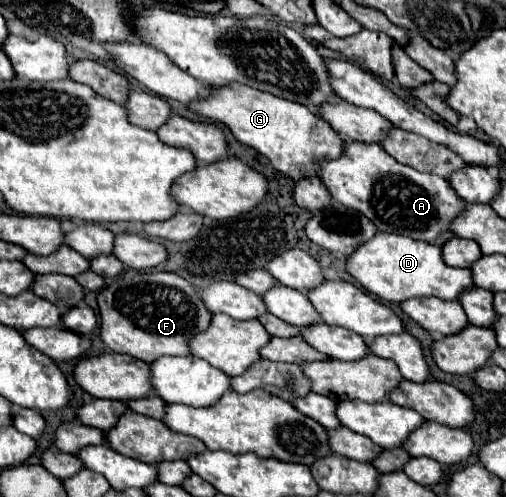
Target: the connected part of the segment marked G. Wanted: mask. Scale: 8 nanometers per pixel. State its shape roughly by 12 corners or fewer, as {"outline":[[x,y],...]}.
{"outline":[[248,85],[190,109],[294,181],[340,157],[318,113]]}

